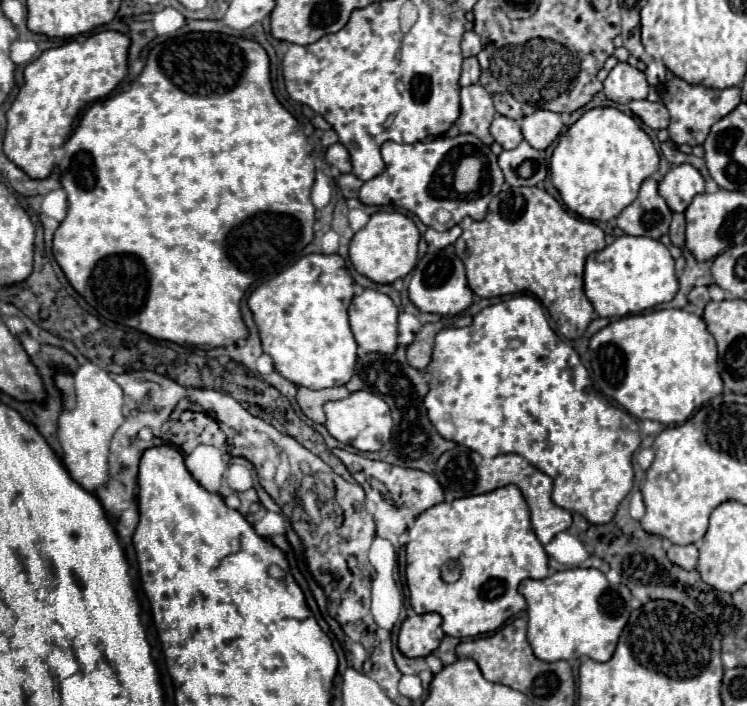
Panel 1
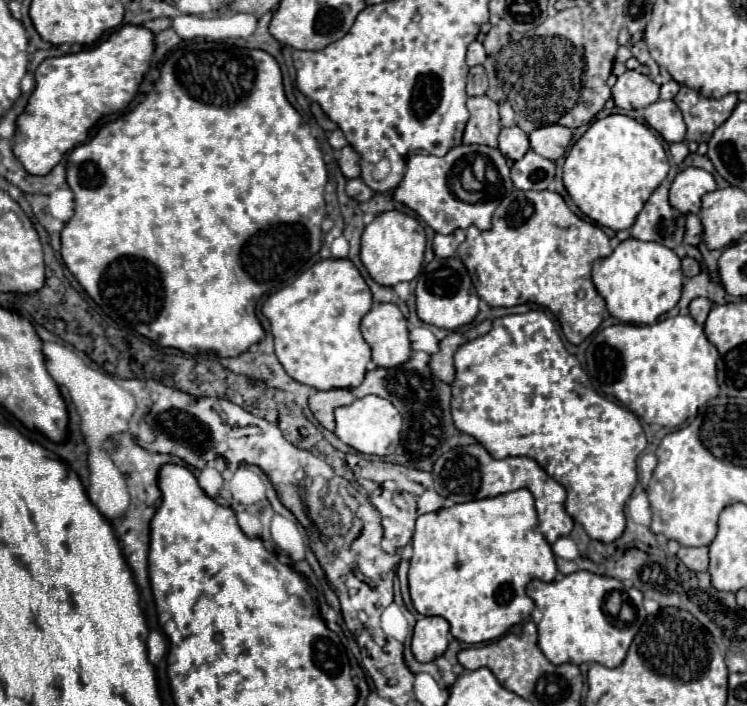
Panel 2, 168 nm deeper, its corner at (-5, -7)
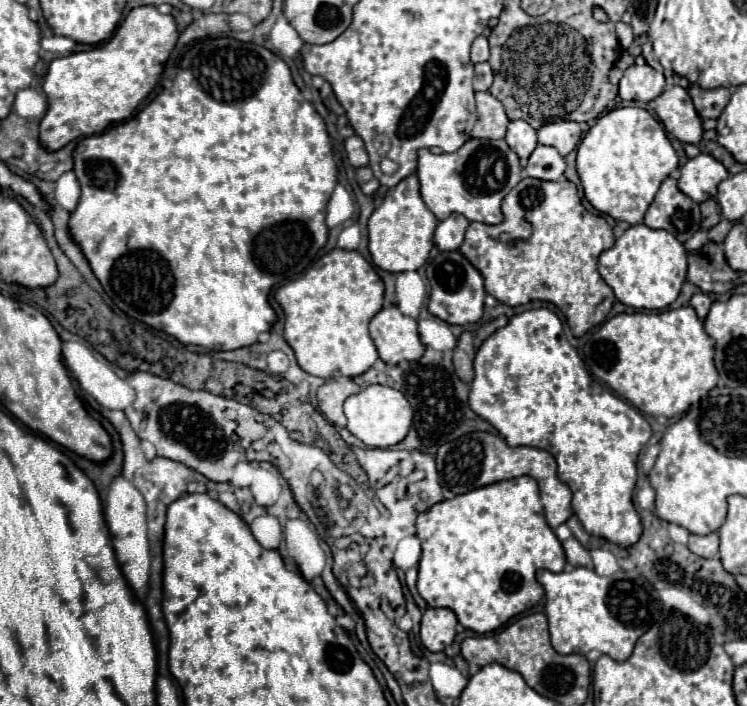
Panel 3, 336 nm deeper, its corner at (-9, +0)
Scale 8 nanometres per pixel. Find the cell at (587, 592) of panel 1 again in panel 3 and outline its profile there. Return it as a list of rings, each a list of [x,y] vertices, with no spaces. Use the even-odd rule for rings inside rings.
[[[572,568],[560,574],[538,570],[536,580],[542,584],[546,594],[544,610],[550,624],[550,638],[554,650],[560,654],[588,654],[590,650],[600,650],[612,660],[622,662],[632,654],[636,640],[656,622],[662,612],[662,602],[658,600],[656,590],[650,590],[650,584],[638,572],[618,570],[612,576],[598,576],[592,568]]]

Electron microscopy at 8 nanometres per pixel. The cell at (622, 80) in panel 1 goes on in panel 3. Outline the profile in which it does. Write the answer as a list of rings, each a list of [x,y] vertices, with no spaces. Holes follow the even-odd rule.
[[[648,64],[644,66],[630,66],[624,70],[620,80],[620,98],[622,100],[636,100],[636,102],[650,102],[660,96],[666,88],[664,74],[656,72]]]

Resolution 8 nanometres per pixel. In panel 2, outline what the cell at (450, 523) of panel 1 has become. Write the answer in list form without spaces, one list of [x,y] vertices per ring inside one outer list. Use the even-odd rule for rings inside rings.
[[[528,489],[468,501],[420,515],[416,519],[412,545],[414,555],[410,559],[408,583],[416,611],[422,615],[444,617],[450,623],[452,635],[464,643],[484,643],[498,639],[512,625],[526,621],[534,611],[534,601],[526,595],[526,585],[532,579],[554,581],[558,575],[552,547],[538,527],[534,497]]]

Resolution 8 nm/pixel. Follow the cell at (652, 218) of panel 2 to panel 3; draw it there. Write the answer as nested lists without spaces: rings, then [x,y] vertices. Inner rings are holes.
[[[666,178],[644,216],[644,224],[652,230],[668,230],[686,242],[700,228],[700,208],[678,190],[674,178]]]

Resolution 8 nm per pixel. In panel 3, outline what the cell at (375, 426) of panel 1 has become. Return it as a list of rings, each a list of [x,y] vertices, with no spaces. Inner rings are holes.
[[[382,384],[368,386],[360,390],[358,394],[350,396],[344,402],[344,414],[348,418],[346,428],[370,448],[390,448],[398,444],[400,440],[404,440],[412,424],[412,408],[408,400],[404,398],[404,394],[390,386],[382,386]]]

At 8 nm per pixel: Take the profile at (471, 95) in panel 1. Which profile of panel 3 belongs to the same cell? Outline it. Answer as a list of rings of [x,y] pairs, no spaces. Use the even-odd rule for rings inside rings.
[[[476,92],[476,104],[478,104],[478,122],[472,130],[472,138],[482,140],[504,138],[510,120],[506,118],[502,102],[494,98],[490,92]]]

